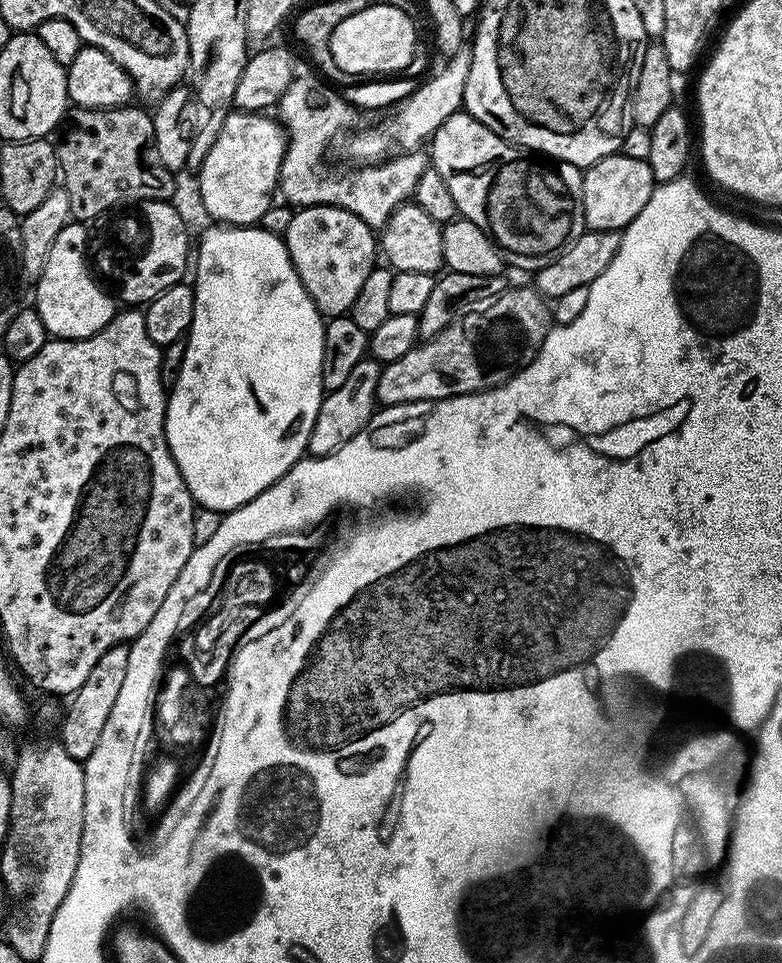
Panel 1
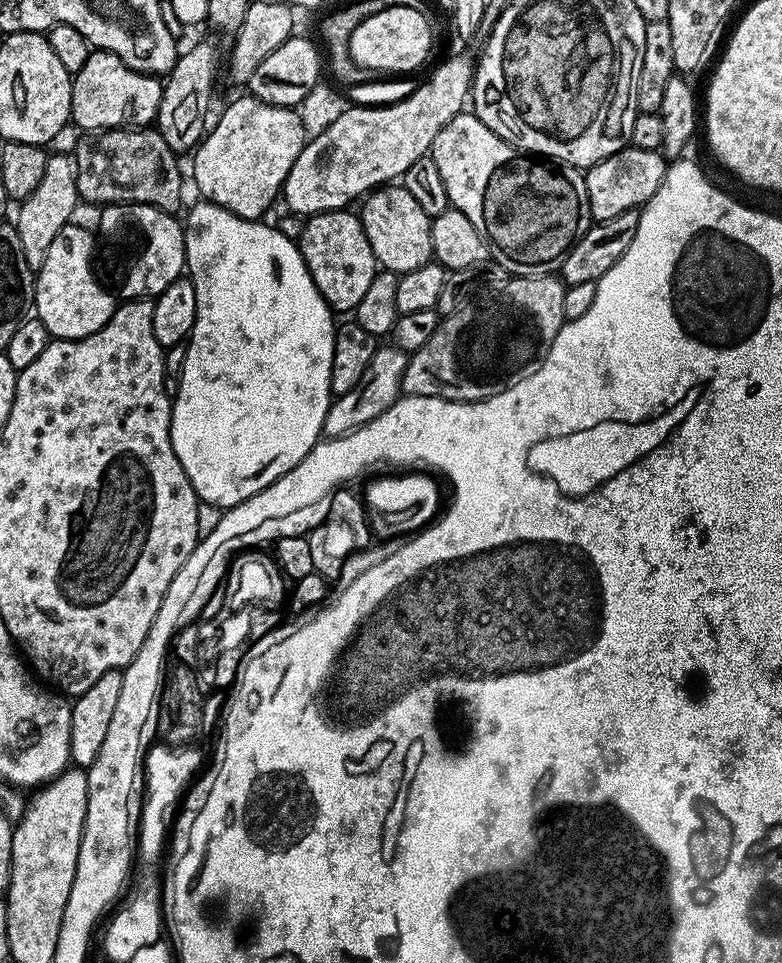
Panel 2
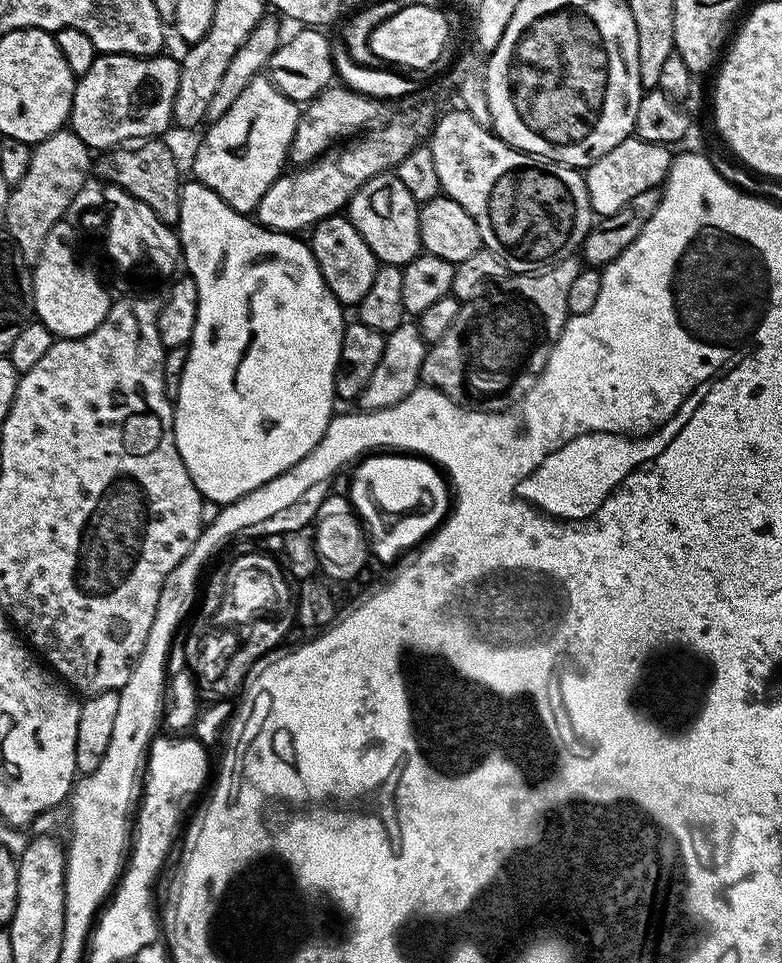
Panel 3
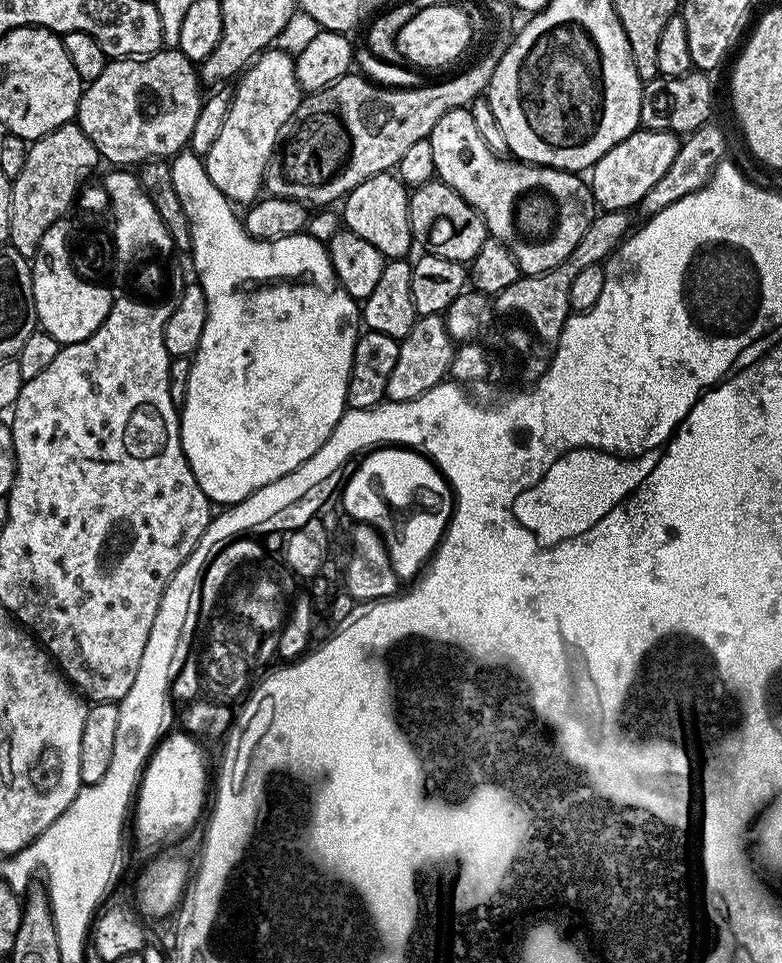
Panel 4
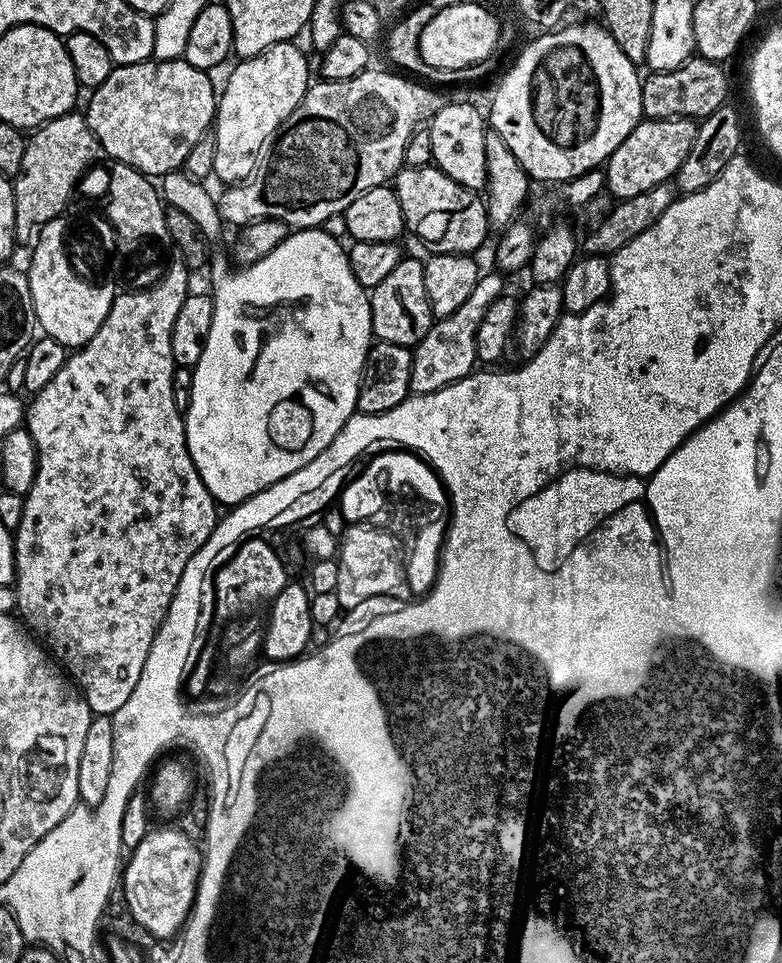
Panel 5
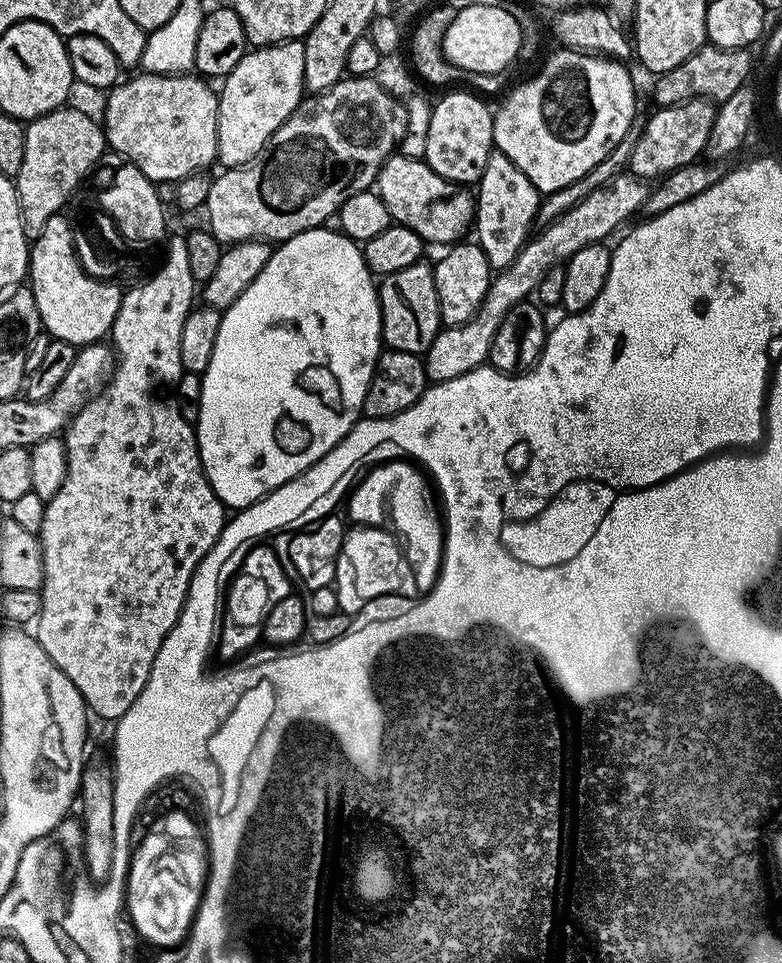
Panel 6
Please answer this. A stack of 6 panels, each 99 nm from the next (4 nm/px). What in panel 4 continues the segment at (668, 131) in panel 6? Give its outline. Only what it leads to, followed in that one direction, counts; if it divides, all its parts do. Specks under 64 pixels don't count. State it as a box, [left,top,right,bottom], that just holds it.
[590,128,681,212]

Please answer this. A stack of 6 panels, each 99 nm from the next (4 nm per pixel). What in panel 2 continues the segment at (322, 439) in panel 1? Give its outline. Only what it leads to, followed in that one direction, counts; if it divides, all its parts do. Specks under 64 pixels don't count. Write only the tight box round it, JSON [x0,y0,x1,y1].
[323,343,409,438]

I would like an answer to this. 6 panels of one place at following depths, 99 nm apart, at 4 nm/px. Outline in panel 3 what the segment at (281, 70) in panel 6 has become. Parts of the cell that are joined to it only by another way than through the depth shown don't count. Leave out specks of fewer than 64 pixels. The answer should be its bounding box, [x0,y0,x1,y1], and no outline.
[191,75,300,213]

